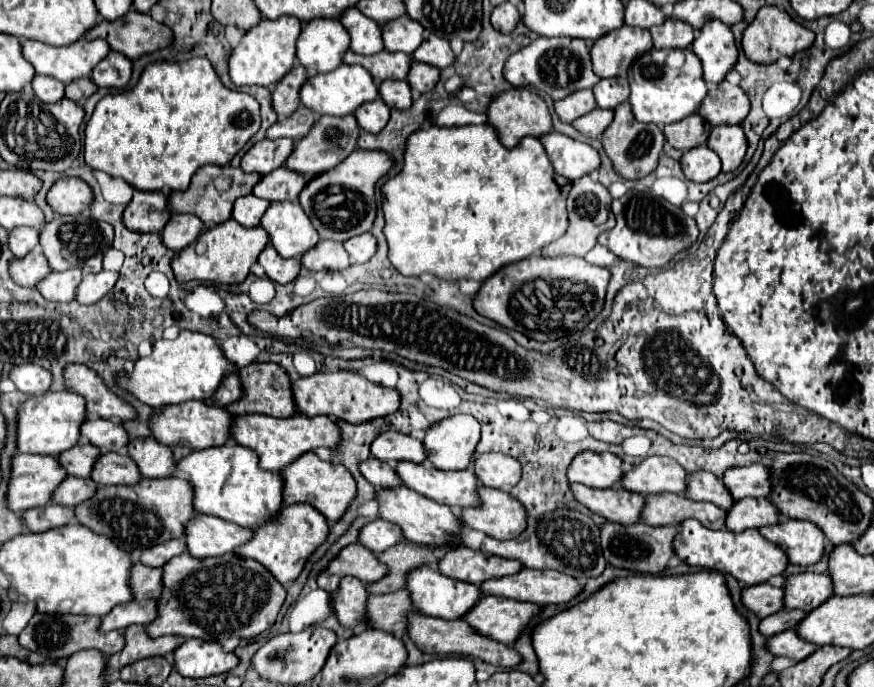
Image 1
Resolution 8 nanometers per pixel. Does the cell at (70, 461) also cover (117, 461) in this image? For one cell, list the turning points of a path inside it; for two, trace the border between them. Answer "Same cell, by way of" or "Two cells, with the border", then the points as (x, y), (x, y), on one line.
Two cells, with the border (91, 478), (92, 470), (95, 469), (95, 465), (98, 464), (99, 459), (102, 457), (102, 453)

